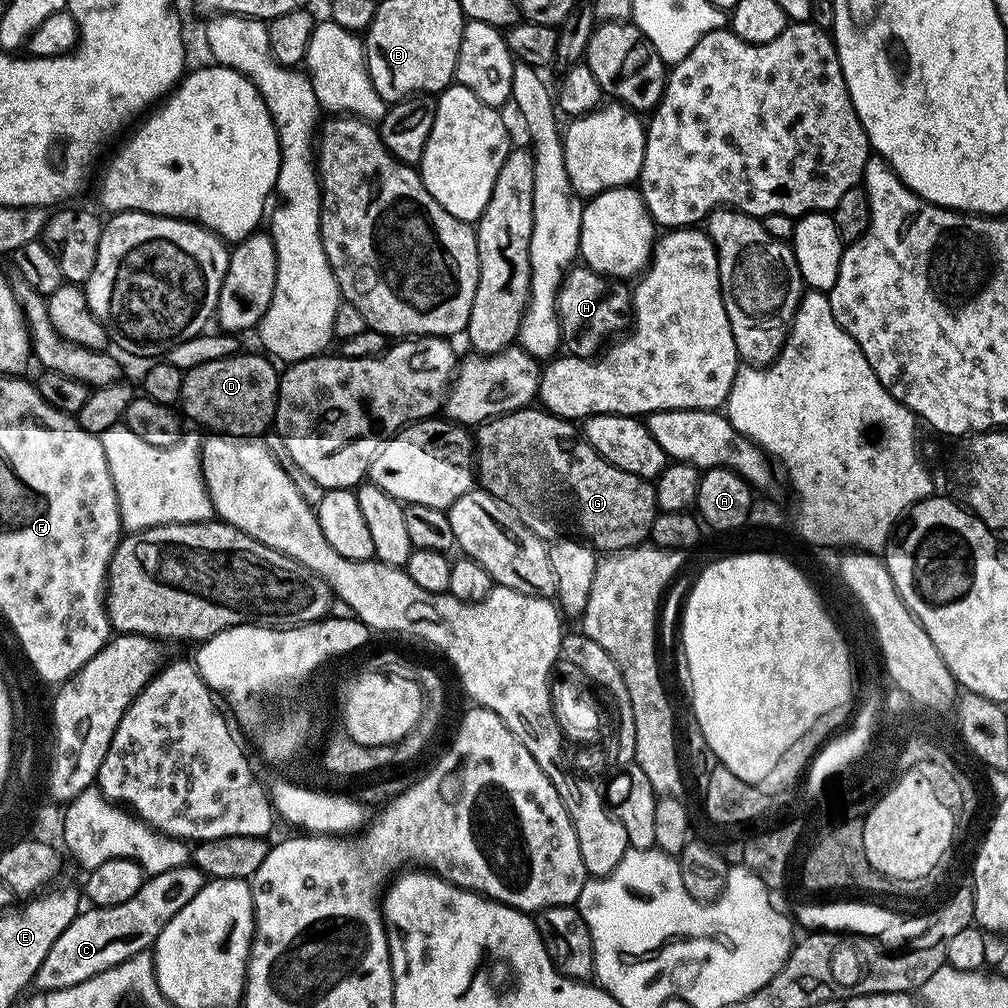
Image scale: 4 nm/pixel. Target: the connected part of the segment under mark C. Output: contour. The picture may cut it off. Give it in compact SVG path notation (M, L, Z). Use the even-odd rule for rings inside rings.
M195 866L172 868L165 873L149 875L138 894L119 906L85 907L74 922L62 930L54 946L50 946L50 954L46 954L36 972L35 987L40 987L44 994L57 992L59 988L86 982L92 976L134 958L134 954L149 951L158 934L162 934L166 922L170 922L170 918L174 918L174 914L178 914L178 910L182 910L182 906L186 906L186 902L190 902L205 883L204 873Z

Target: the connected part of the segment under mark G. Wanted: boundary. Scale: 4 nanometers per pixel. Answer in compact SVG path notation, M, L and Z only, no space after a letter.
M540 406L505 412L479 425L474 432L474 472L479 487L508 507L535 536L546 542L555 541L567 524L573 524L592 548L604 554L620 552L641 543L651 533L658 511L656 489L649 481L603 460L573 421L553 416Z

